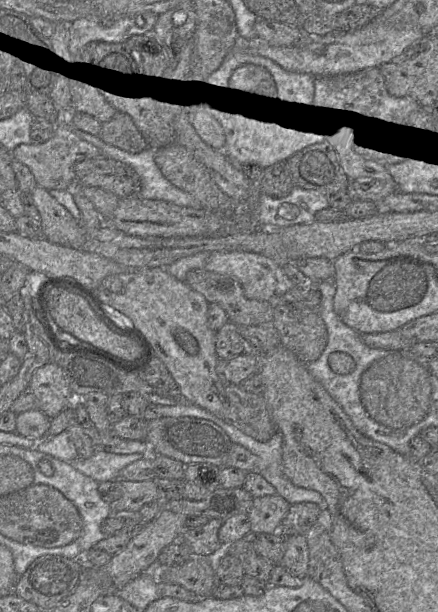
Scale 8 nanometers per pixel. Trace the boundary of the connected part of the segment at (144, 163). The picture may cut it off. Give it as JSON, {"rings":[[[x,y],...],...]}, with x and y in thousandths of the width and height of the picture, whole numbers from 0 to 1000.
{"rings":[[[160,190],[153,203],[180,225],[221,240],[235,257],[274,263],[308,279],[320,292],[320,310],[308,320],[324,325],[370,327],[416,338],[463,342],[447,322],[404,307],[372,288],[352,261],[354,243],[336,242],[320,250],[299,252],[242,235],[224,222],[169,209],[160,203]]]}

